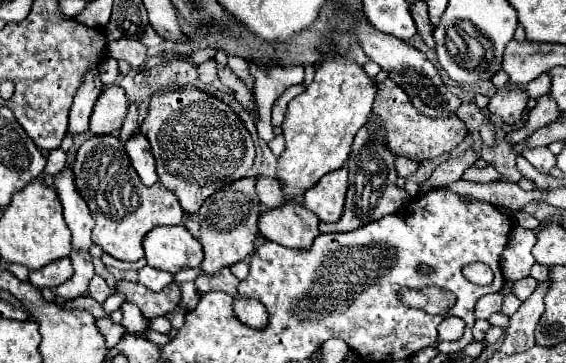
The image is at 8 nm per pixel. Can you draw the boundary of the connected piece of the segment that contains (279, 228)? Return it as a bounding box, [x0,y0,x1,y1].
[259,203,319,249]

